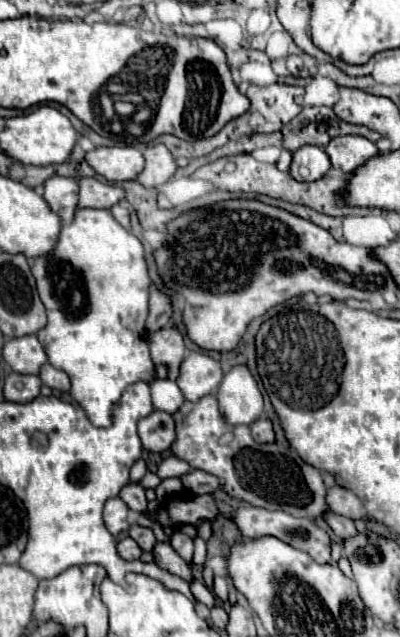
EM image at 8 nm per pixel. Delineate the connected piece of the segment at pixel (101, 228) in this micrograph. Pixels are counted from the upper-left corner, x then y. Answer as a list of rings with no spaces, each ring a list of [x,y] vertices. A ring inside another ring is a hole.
[[[78,210],[76,212],[76,218],[72,224],[68,226],[62,226],[62,232],[58,236],[58,244],[56,244],[56,250],[48,256],[42,256],[42,258],[36,258],[34,264],[32,264],[32,274],[36,278],[36,288],[38,288],[38,294],[40,294],[40,300],[44,302],[46,306],[46,314],[48,314],[48,324],[38,332],[38,340],[42,342],[44,350],[46,350],[46,356],[48,356],[48,362],[58,368],[58,370],[64,370],[68,376],[70,376],[70,394],[72,398],[86,410],[90,422],[98,428],[108,428],[110,426],[110,412],[114,408],[114,404],[120,400],[122,392],[126,386],[134,384],[134,382],[148,382],[154,378],[154,364],[150,360],[150,352],[148,348],[142,344],[146,340],[146,332],[144,332],[144,322],[146,322],[146,316],[148,316],[148,286],[150,286],[150,276],[148,276],[148,264],[146,264],[146,258],[144,258],[144,246],[142,242],[132,234],[128,232],[126,228],[122,228],[116,218],[110,214],[110,210]]]

